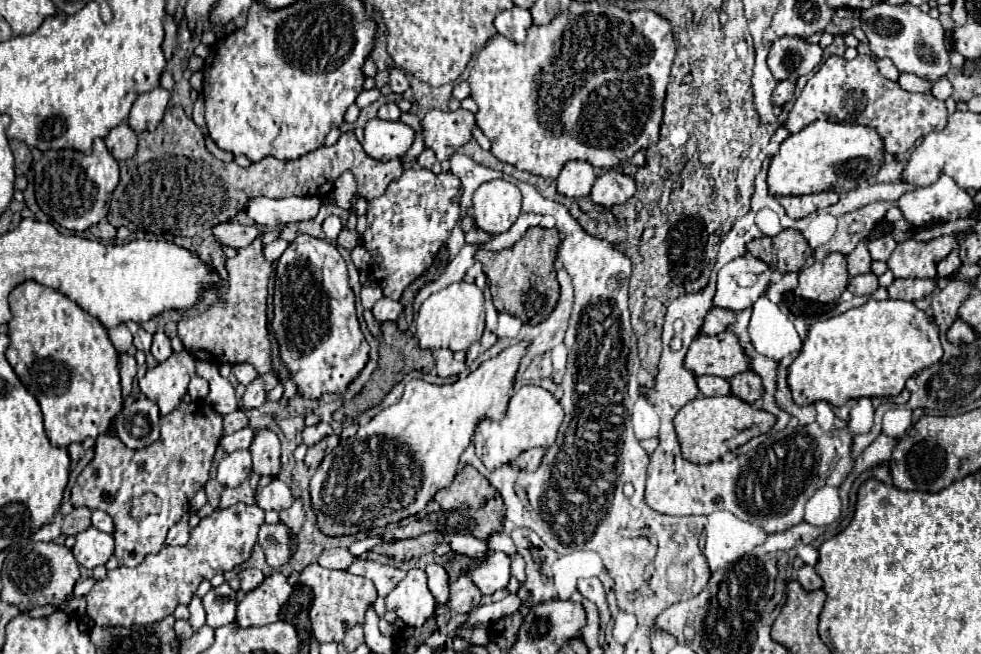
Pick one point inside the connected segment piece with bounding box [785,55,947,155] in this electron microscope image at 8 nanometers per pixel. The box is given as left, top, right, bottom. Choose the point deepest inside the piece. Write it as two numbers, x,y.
855,92

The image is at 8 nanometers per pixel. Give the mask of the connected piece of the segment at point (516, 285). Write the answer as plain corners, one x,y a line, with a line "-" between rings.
531,227
523,235
523,239
509,249
503,249
497,253
491,253
485,249
477,251
475,259
483,263
483,271
491,285
493,303
499,313
515,315
529,325
539,325
551,315
559,299
559,283
553,267
559,243
561,239
557,229

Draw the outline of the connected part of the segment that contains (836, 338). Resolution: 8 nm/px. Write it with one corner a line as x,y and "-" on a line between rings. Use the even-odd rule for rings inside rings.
869,299
857,309
849,309
839,317
831,317
809,327
803,349
789,367
789,387
797,405
809,405
815,401
843,405
855,397
889,397
899,395
911,375
931,367
941,357
943,347
939,341
939,325
925,311
915,307
911,301

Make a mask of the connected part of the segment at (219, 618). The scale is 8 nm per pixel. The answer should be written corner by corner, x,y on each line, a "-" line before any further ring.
223,583
221,587
211,589
205,597
203,597
203,607
207,613
207,625
217,629
223,625
229,625
231,621
235,621
235,591
229,587
229,583

